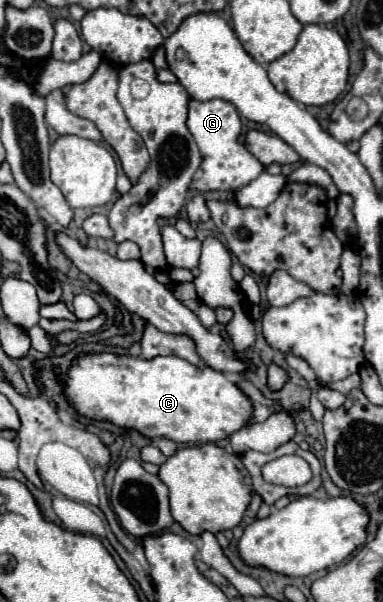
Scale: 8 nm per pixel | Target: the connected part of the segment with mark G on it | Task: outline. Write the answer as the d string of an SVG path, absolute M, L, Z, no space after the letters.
M210 99L210 101L190 101L188 105L188 129L194 135L200 153L204 157L204 163L200 165L200 171L194 173L192 187L200 193L206 191L238 191L240 187L248 185L254 181L262 171L264 165L248 153L248 149L240 143L240 133L242 133L242 123L238 117L238 111L232 103L224 99Z

